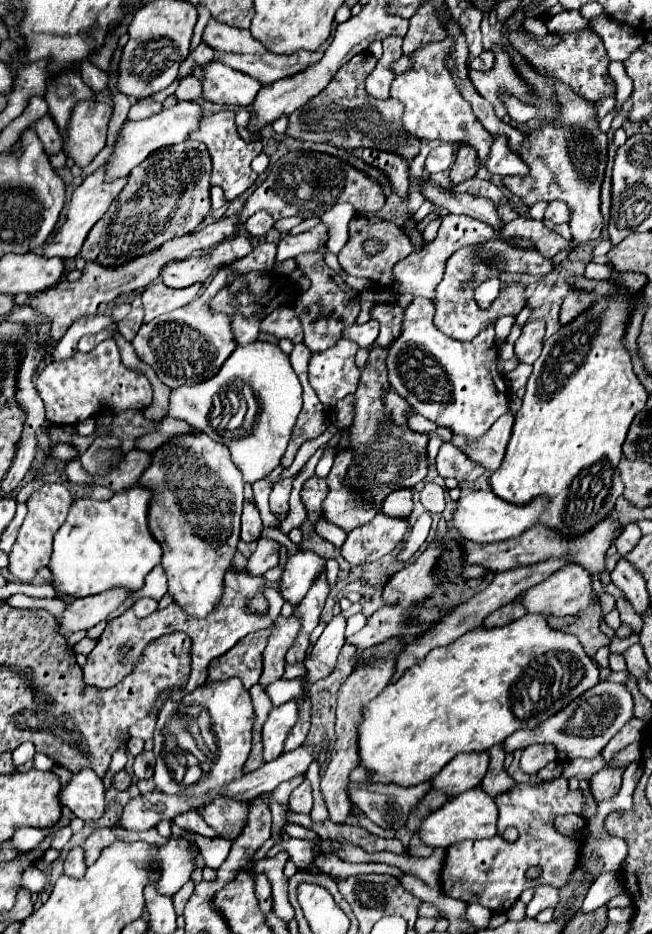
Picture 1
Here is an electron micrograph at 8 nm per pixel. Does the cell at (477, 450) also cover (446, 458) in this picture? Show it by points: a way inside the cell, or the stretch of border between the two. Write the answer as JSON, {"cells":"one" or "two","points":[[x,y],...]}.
{"cells":"two","points":[[457,444],[458,448],[461,448],[467,454],[467,457],[480,463],[488,470]]}

